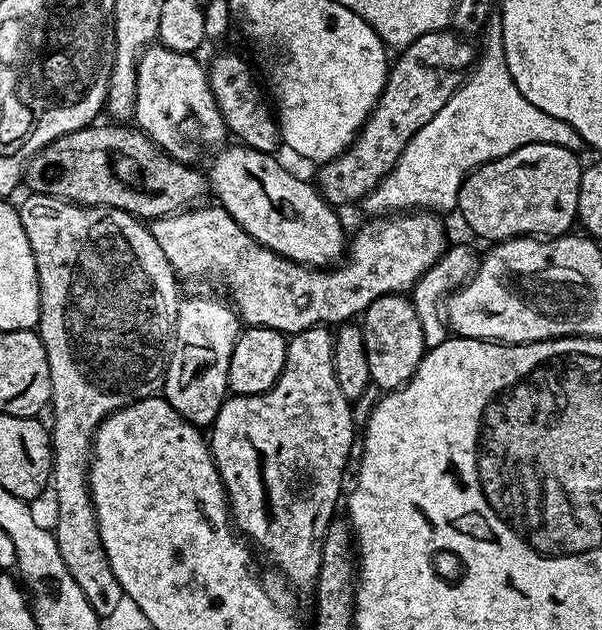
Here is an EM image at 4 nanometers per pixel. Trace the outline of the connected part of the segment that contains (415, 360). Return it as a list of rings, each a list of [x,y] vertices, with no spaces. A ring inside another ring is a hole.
[[[397,294],[370,302],[370,306],[362,313],[362,327],[366,362],[370,362],[372,383],[377,384],[381,390],[400,388],[407,384],[418,370],[426,351],[422,322],[418,322],[418,314],[411,299],[407,295]]]

